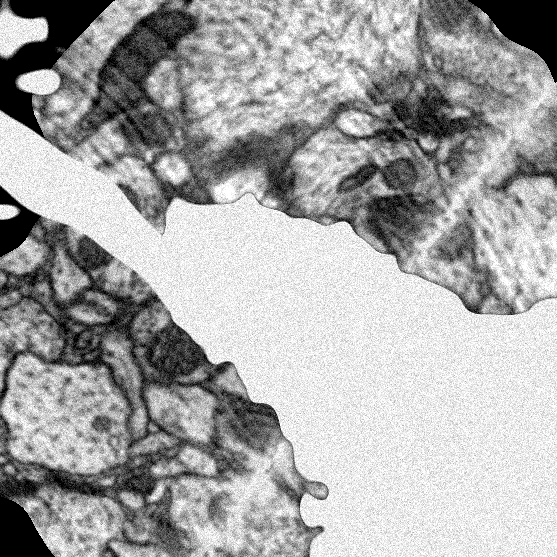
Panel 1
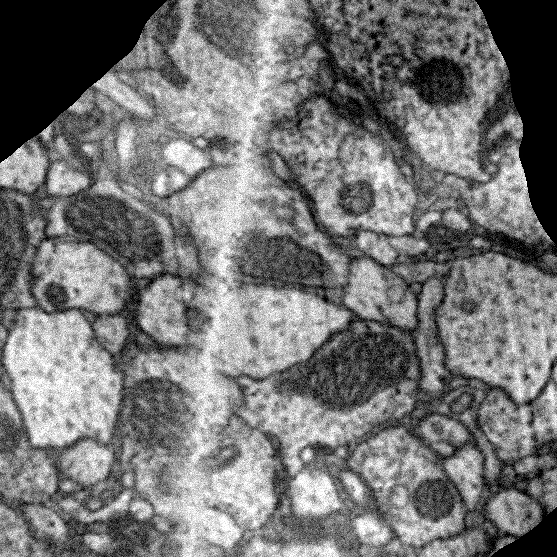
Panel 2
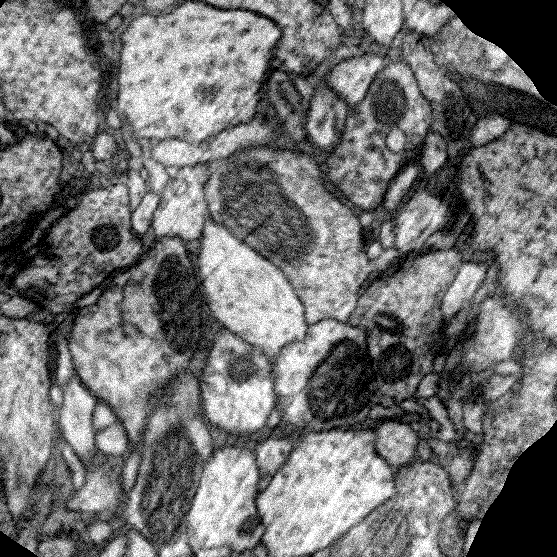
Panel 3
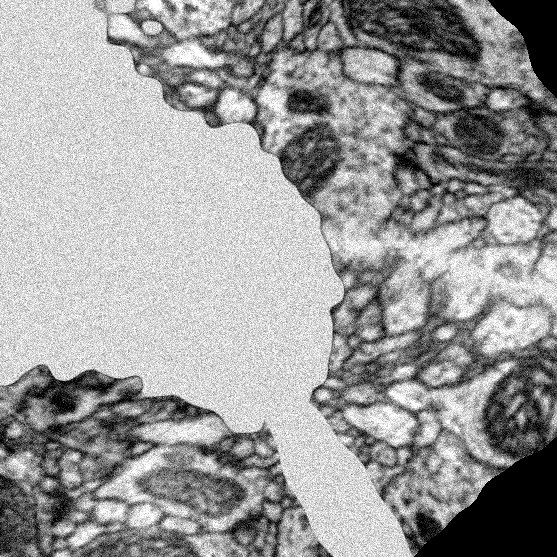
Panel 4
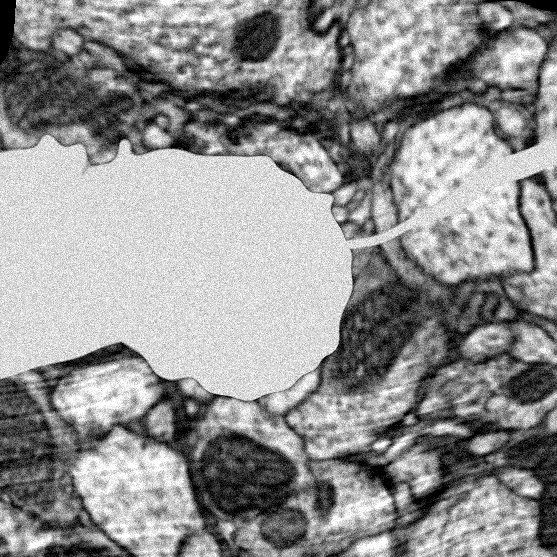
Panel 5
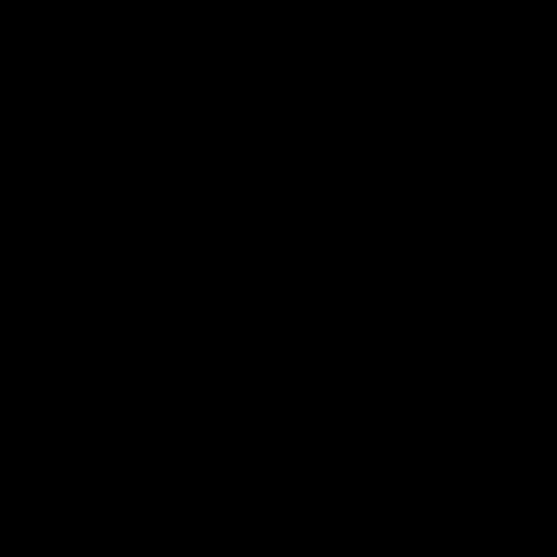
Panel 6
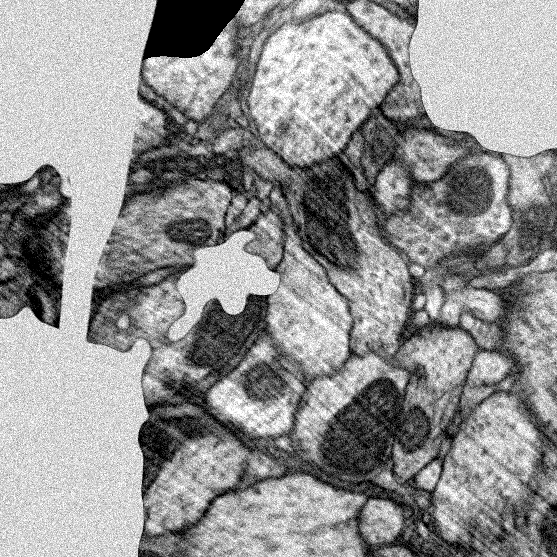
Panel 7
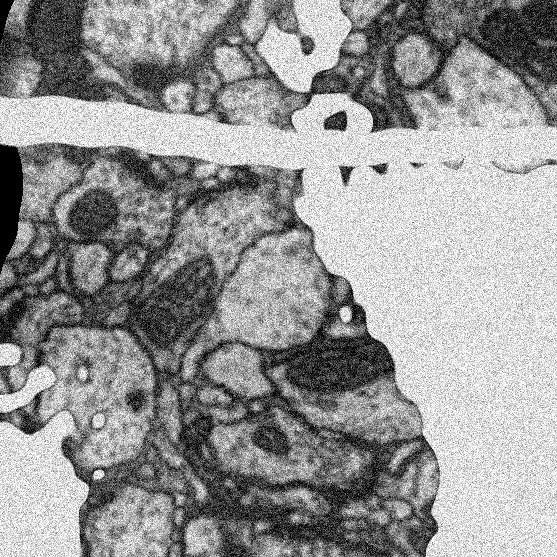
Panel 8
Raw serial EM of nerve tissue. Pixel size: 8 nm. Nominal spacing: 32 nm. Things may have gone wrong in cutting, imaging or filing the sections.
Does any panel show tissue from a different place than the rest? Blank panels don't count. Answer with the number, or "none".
4

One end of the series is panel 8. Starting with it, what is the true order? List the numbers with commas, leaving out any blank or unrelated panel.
8, 7, 5, 3, 2, 1

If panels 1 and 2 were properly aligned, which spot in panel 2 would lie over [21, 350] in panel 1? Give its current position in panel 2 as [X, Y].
[526, 405]

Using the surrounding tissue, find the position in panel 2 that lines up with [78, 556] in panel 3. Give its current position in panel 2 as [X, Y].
[74, 123]

